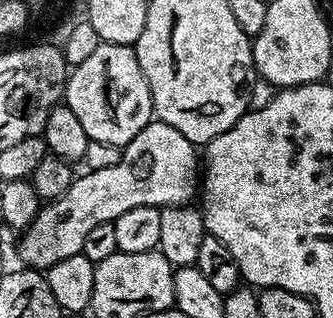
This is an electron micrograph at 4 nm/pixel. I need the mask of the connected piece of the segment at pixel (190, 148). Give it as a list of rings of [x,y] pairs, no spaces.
[[[153,119],[130,143],[123,145],[120,160],[106,170],[88,170],[85,176],[77,175],[70,190],[56,200],[41,207],[34,222],[23,229],[20,256],[32,270],[46,270],[62,258],[79,256],[84,251],[86,234],[94,226],[110,224],[126,210],[137,206],[170,208],[184,206],[192,195],[197,195],[202,164],[198,159],[197,145],[190,143],[186,134],[174,130],[166,122]]]

